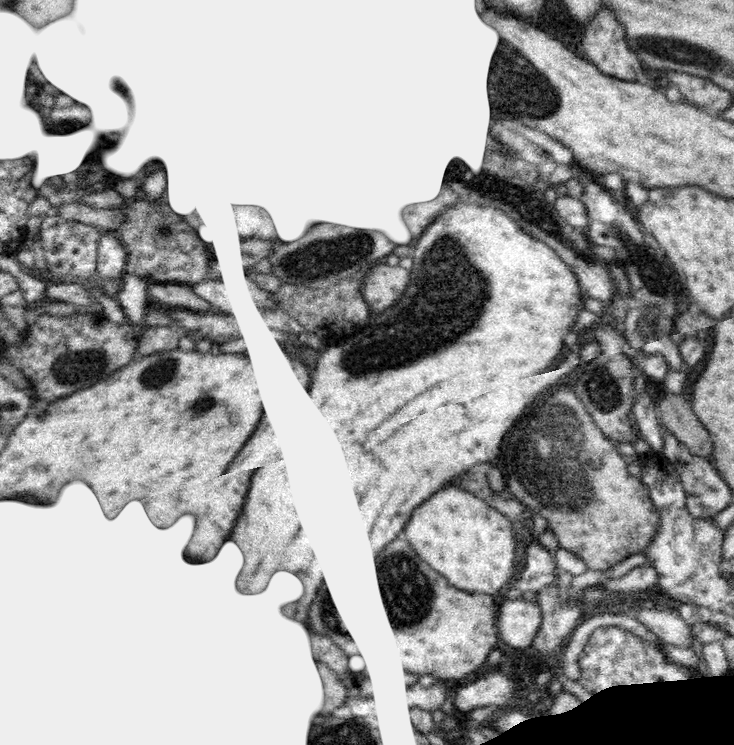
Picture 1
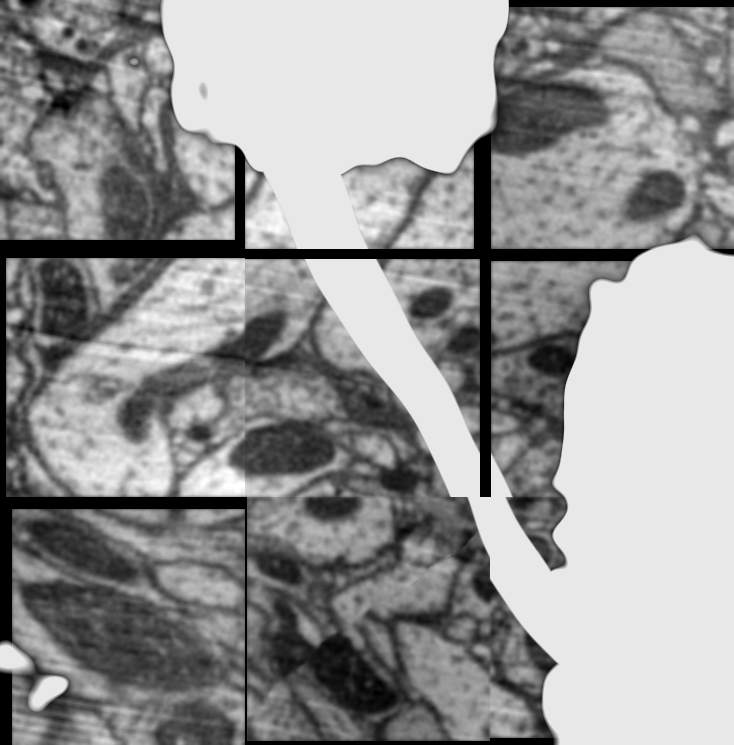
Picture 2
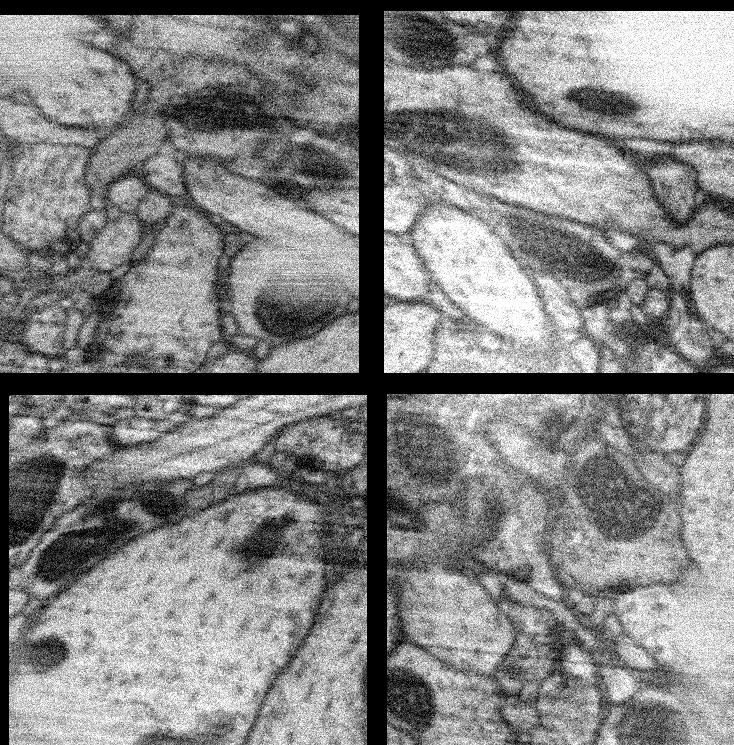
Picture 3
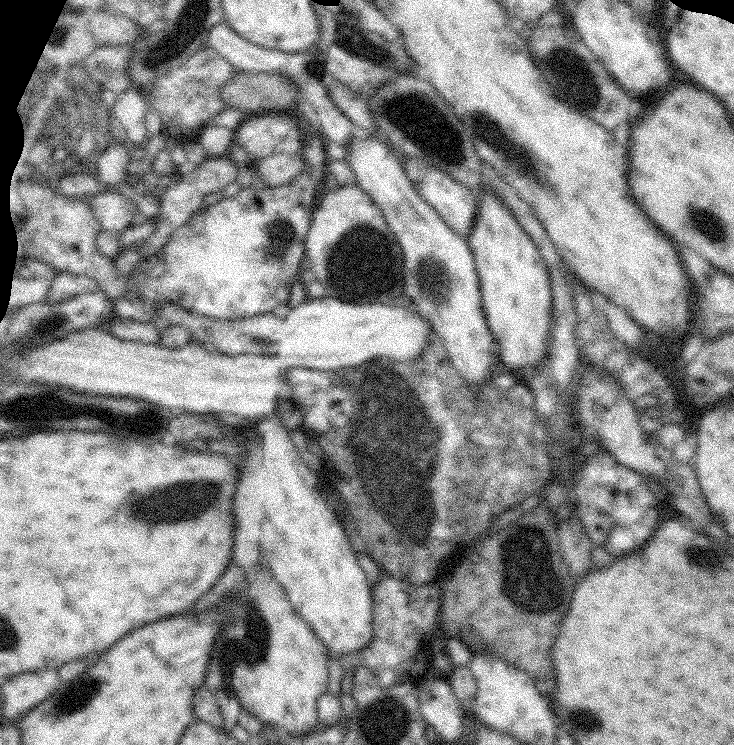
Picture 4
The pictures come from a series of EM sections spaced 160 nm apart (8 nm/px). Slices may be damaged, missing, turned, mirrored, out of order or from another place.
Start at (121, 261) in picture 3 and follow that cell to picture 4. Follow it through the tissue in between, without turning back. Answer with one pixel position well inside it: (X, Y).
(181, 202)

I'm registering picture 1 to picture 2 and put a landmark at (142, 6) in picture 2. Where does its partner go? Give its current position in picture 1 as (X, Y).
(540, 659)

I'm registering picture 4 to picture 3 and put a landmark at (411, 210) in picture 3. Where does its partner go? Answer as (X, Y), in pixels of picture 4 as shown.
(495, 237)

